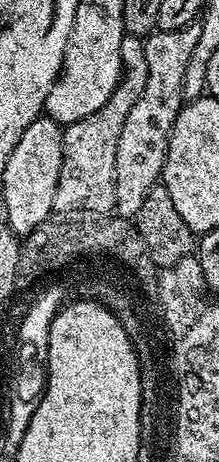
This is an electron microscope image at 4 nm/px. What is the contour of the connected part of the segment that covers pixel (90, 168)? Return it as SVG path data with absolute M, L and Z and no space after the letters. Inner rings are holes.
M125 34L122 38L122 66L125 73L121 76L114 94L110 94L106 106L64 128L62 170L58 174L58 186L54 194L54 209L57 213L108 214L116 207L114 154L118 154L118 134L122 134L126 114L130 114L130 109L134 107L134 102L138 102L142 90L146 90L146 50L141 37Z

